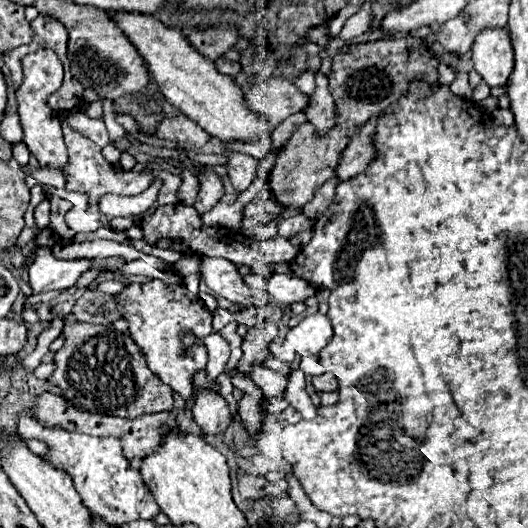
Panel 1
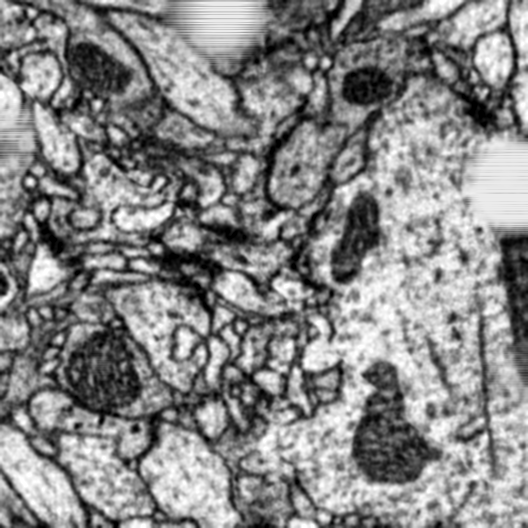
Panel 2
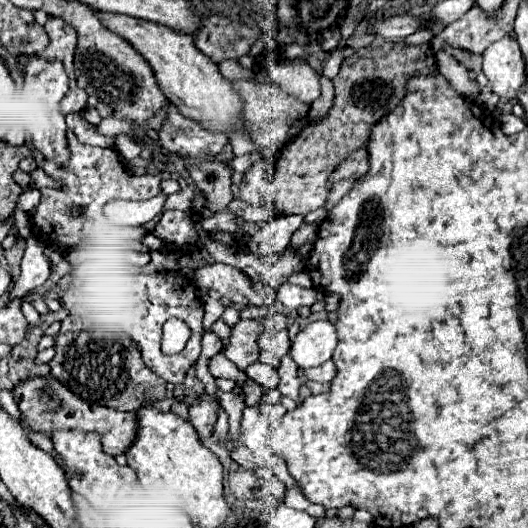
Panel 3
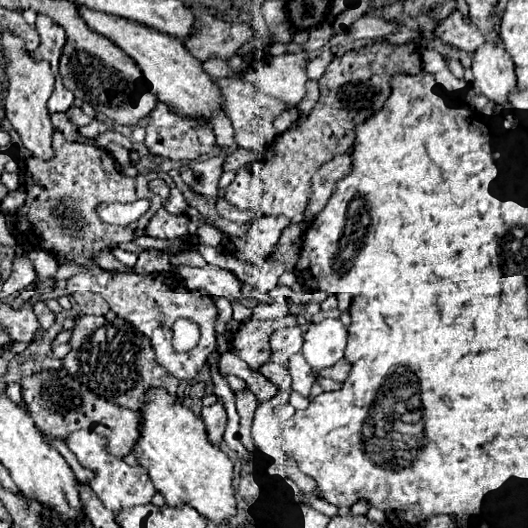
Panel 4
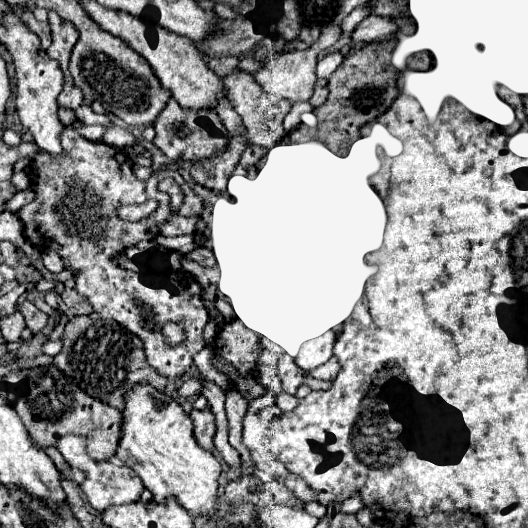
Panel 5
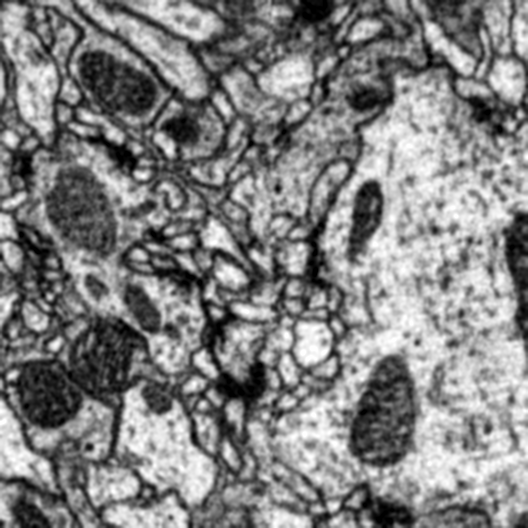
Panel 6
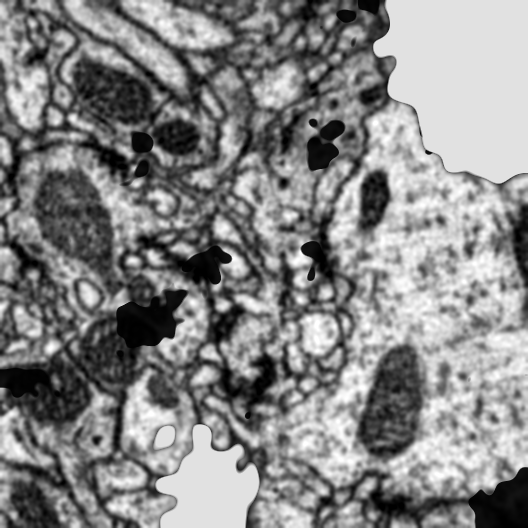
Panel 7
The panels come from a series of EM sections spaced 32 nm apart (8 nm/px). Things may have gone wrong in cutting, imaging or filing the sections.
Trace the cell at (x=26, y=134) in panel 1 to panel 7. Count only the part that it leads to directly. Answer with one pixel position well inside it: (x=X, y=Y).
(x=28, y=89)

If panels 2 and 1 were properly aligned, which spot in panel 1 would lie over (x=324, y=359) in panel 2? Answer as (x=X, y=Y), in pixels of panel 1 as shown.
(x=306, y=345)

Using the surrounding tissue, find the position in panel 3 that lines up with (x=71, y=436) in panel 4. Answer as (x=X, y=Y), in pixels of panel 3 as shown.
(x=59, y=437)

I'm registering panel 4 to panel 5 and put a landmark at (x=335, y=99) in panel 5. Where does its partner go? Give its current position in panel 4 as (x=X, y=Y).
(x=323, y=100)

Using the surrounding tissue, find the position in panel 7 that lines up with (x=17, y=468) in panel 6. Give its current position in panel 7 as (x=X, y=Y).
(x=24, y=462)

